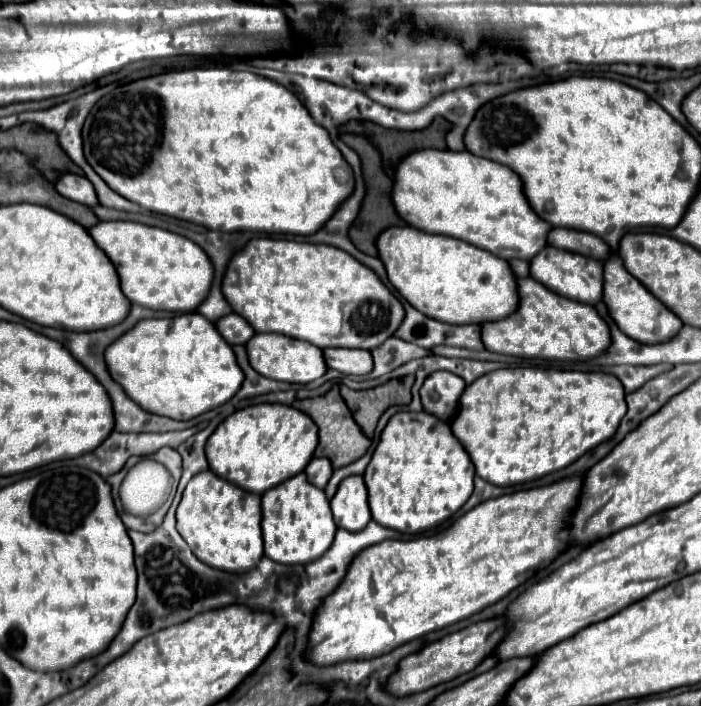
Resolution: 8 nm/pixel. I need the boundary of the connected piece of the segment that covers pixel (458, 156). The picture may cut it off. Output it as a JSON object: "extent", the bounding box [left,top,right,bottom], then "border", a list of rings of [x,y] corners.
{"extent":[392,149,552,261],"border":[[[420,149],[406,155],[394,173],[392,203],[408,225],[462,239],[500,259],[530,261],[546,247],[546,235],[552,229],[532,211],[522,193],[522,181],[510,167],[480,159],[470,151]]]}

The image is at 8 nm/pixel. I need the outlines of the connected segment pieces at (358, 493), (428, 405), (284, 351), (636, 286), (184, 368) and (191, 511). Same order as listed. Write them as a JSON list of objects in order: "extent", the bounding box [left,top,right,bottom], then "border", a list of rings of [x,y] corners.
[{"extent":[330,475,372,531],"border":[[[362,475],[346,477],[330,501],[330,507],[336,527],[346,531],[362,531],[372,519],[368,509],[368,491]]]},{"extent":[420,371,466,423],"border":[[[434,371],[428,375],[420,389],[422,405],[426,413],[434,413],[438,419],[452,423],[458,409],[458,399],[466,383],[450,371]]]},{"extent":[246,333,326,383],"border":[[[256,333],[248,343],[246,343],[246,353],[248,361],[254,371],[268,379],[276,381],[288,381],[288,383],[310,383],[326,373],[326,363],[322,357],[322,349],[308,341],[292,339],[286,335],[278,333]]]},{"extent":[602,253,682,343],"border":[[[610,253],[608,261],[604,261],[602,301],[606,303],[610,317],[616,321],[616,325],[622,329],[622,333],[626,333],[628,337],[632,337],[640,343],[668,341],[682,327],[682,321],[674,313],[670,313],[670,309],[666,309],[666,305],[662,305],[636,277],[632,277],[626,271],[626,267],[622,265],[622,259],[618,257],[618,253]]]},{"extent":[104,313,244,421],"border":[[[200,313],[172,319],[142,319],[104,353],[110,377],[142,409],[176,421],[194,419],[226,403],[242,385],[244,373],[230,345]]]},{"extent":[176,471,264,573],"border":[[[202,471],[190,479],[184,489],[182,501],[176,509],[178,533],[194,549],[194,555],[206,565],[230,571],[246,573],[264,555],[262,551],[261,497],[246,493],[228,481],[222,481],[214,471]]]}]

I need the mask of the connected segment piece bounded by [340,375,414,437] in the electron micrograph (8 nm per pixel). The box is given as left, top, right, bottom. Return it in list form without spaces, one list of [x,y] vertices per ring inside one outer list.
[[[406,375],[402,379],[392,379],[380,387],[354,391],[346,385],[340,385],[340,393],[354,415],[354,421],[362,427],[366,437],[374,437],[376,423],[380,415],[396,403],[410,403],[410,389],[412,389],[414,375]]]

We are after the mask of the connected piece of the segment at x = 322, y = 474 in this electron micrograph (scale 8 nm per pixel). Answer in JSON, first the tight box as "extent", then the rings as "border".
{"extent":[304,457,332,489],"border":[[[314,457],[306,465],[304,473],[306,473],[306,477],[308,477],[308,481],[312,485],[316,485],[318,489],[324,489],[326,483],[328,483],[328,479],[330,479],[330,475],[332,475],[332,465],[330,465],[330,461],[326,457],[320,457],[320,459]]]}

